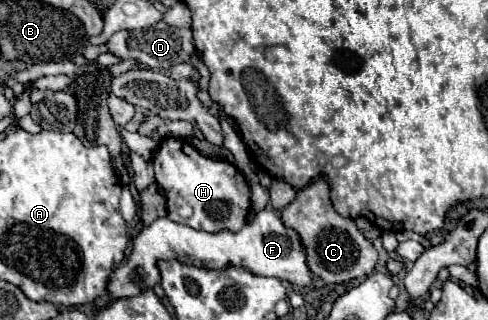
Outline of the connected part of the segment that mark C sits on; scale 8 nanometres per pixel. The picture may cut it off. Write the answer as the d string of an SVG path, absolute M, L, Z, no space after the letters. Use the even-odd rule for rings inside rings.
M319 179L313 181L305 191L299 191L295 201L281 211L285 227L297 231L303 251L307 255L307 267L317 275L325 285L339 285L373 273L377 265L377 251L369 239L357 229L353 219L341 217L333 211L329 203L329 185Z

